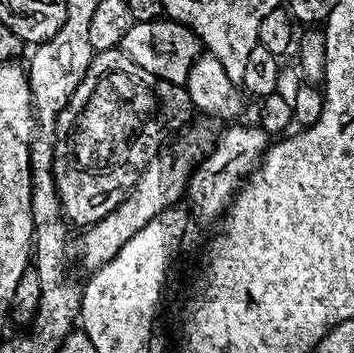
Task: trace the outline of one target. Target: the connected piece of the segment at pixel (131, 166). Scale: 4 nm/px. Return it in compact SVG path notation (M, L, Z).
M119 47L99 50L93 56L82 83L78 83L78 91L74 91L70 103L56 120L52 174L64 220L73 226L87 227L106 219L110 211L117 209L128 198L142 171L155 157L160 156L169 144L168 137L175 138L189 124L187 121L192 115L194 108L184 85L175 85L166 79L158 79L158 75L150 75L150 71L142 71L142 67L138 67L138 63L134 63L134 59L127 57Z

